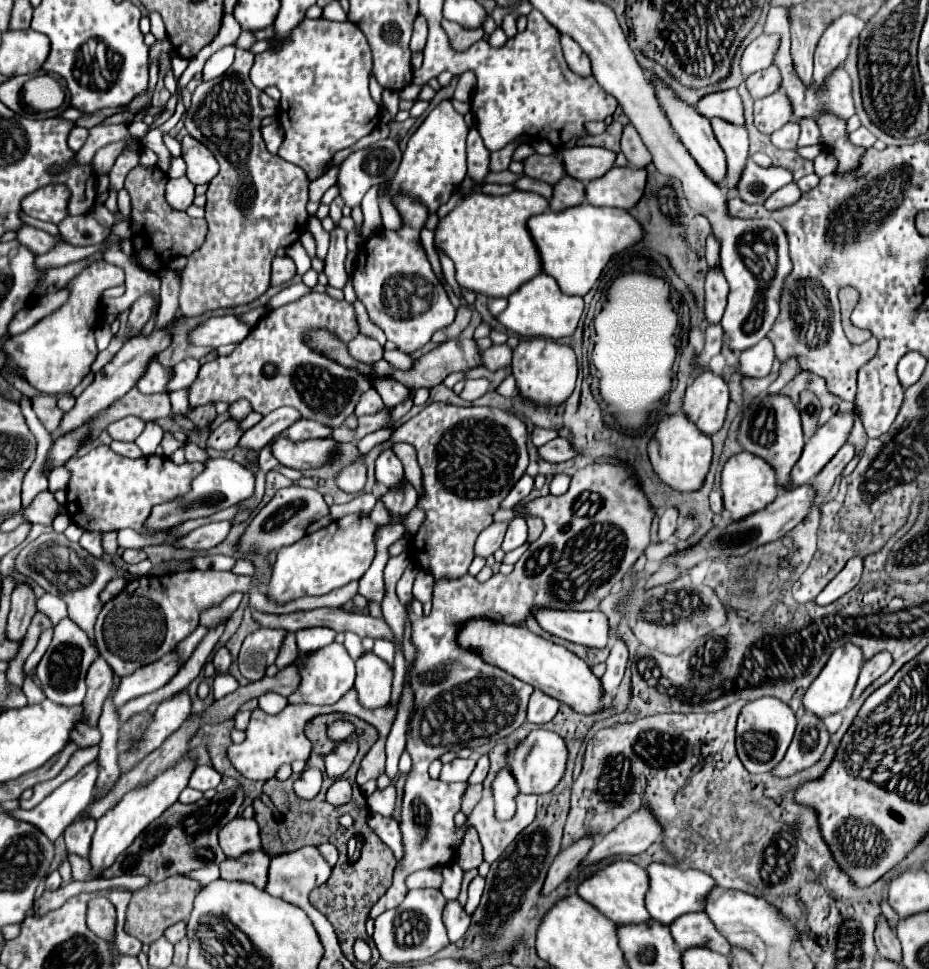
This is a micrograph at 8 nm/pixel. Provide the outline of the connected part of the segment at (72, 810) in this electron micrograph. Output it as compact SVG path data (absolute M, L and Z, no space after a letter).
M96 762L88 764L78 776L70 778L68 782L64 782L62 786L58 786L50 796L46 796L36 808L32 810L8 810L8 814L16 820L24 820L32 826L36 826L42 834L48 836L50 842L56 842L56 838L66 830L66 826L70 826L74 822L74 818L92 802L92 796L94 796L94 782L96 782L96 776L98 776L98 770L96 770Z

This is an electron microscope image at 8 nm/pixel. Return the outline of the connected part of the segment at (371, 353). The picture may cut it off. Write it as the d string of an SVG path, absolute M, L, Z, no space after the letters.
M358 334L354 340L348 342L348 352L356 360L362 360L366 364L374 364L374 362L382 360L382 352L384 350L382 350L382 346L374 338Z

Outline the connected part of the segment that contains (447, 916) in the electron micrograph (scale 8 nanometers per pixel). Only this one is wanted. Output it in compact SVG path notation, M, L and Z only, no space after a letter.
M448 902L444 908L444 924L448 930L450 942L458 942L470 926L470 916L466 916L464 908L458 902Z

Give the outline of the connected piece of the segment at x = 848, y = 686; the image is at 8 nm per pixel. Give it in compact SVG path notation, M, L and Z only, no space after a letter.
M846 644L842 648L836 648L836 652L832 652L826 668L820 672L820 676L814 680L814 684L808 688L808 692L802 700L804 710L818 716L818 718L826 718L830 714L844 710L850 702L850 696L852 696L852 690L856 686L860 668L862 668L862 650L858 646Z

